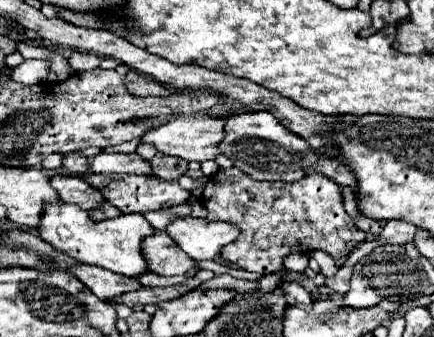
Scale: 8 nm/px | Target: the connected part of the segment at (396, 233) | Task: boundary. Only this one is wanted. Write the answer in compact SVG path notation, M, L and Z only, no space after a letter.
M388 221L386 227L384 227L384 231L380 233L380 237L374 239L374 241L364 243L360 247L360 253L366 255L374 247L378 247L378 245L390 245L390 243L392 245L402 245L402 243L408 243L408 241L414 239L414 235L416 235L416 227L414 225L402 223L402 221Z

